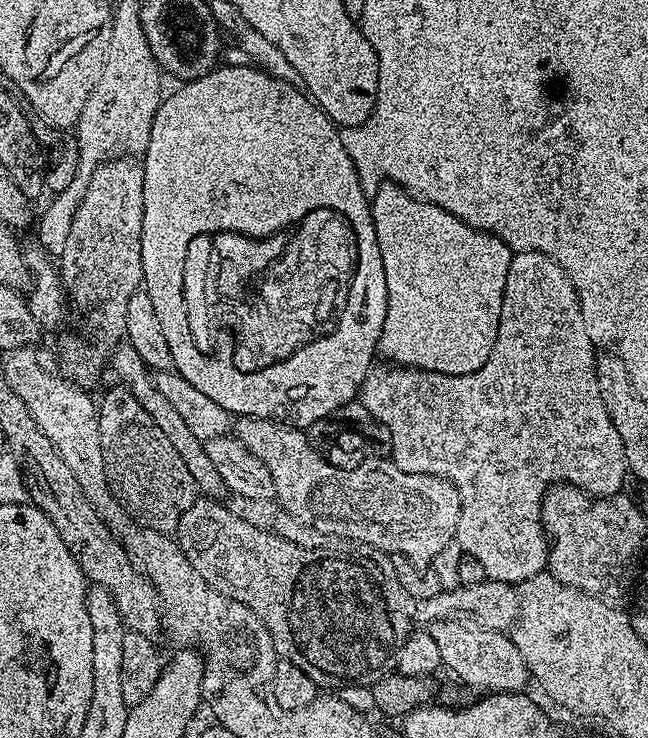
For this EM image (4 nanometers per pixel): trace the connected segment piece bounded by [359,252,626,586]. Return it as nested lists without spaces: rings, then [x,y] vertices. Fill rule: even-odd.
[[[516,252],[510,262],[510,274],[506,274],[506,290],[502,298],[502,318],[498,322],[498,338],[494,342],[494,350],[490,358],[476,372],[461,376],[447,376],[441,372],[427,372],[425,368],[406,368],[403,366],[377,367],[369,372],[364,387],[360,389],[359,399],[390,430],[392,446],[390,459],[402,470],[410,474],[430,474],[449,480],[458,490],[460,513],[454,539],[461,544],[464,554],[478,558],[482,562],[485,577],[519,586],[525,580],[541,575],[548,563],[549,539],[545,535],[540,518],[540,504],[544,493],[553,484],[572,484],[576,488],[592,496],[606,497],[619,493],[624,488],[624,443],[618,438],[618,430],[614,430],[614,422],[610,422],[610,414],[606,414],[606,406],[602,402],[602,390],[596,373],[597,349],[592,343],[590,334],[586,334],[586,322],[582,318],[582,310],[578,302],[576,287],[570,282],[568,275],[546,254],[541,252]]]

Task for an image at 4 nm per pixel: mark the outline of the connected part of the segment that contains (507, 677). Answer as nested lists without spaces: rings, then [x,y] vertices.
[[[437,620],[431,625],[430,631],[435,644],[438,645],[441,665],[445,669],[449,668],[462,683],[477,688],[477,693],[520,692],[528,688],[526,687],[527,684],[530,684],[528,664],[522,658],[518,646],[514,646],[511,635],[503,631],[488,631],[458,620]]]

